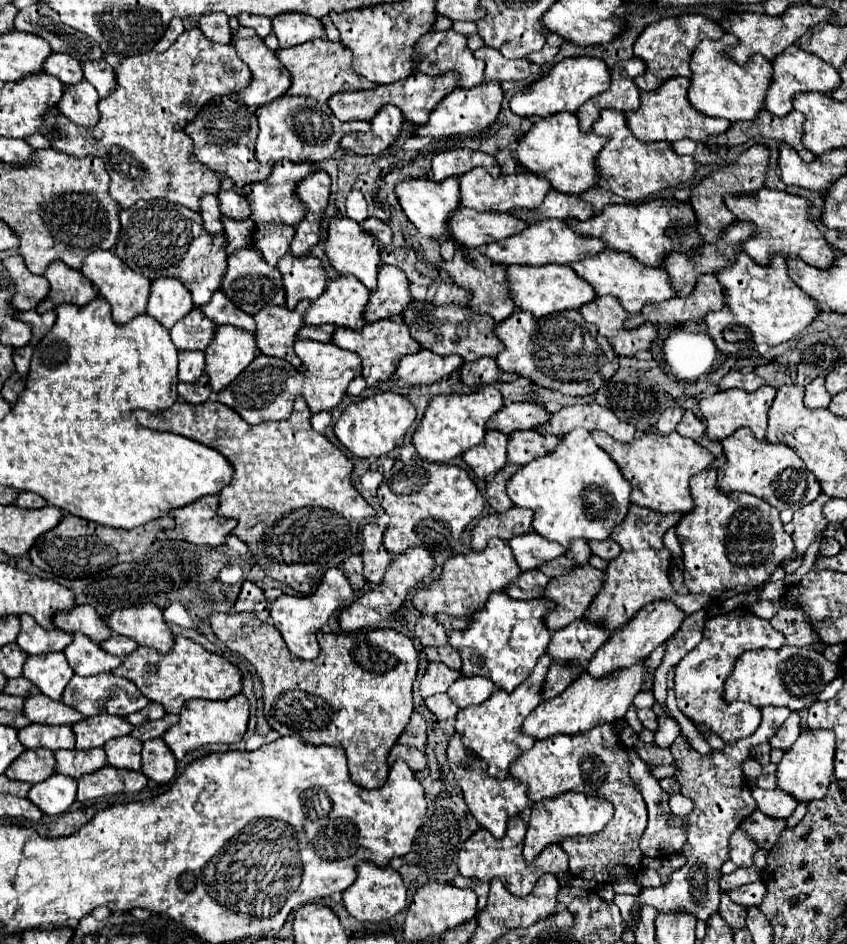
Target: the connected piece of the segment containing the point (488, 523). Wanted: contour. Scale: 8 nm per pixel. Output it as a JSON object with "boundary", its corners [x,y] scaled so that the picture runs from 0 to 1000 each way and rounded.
{"boundary":[[[603,537],[596,543],[575,546],[561,556],[556,567],[556,579],[558,584],[570,584],[580,569],[601,573],[603,569],[627,565],[629,563],[627,552],[629,552],[627,539],[615,539],[615,537]]]}

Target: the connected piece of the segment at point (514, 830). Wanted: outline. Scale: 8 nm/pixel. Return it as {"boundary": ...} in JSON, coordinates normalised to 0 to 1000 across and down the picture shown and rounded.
{"boundary":[[[606,865],[601,870],[599,882],[596,882],[594,889],[584,889],[584,887],[580,887],[577,880],[566,878],[558,887],[554,887],[547,893],[547,897],[542,901],[542,912],[540,912],[542,914],[542,925],[547,929],[566,931],[566,933],[575,933],[575,935],[582,933],[582,931],[591,931],[603,948],[622,950],[641,926],[649,925],[660,929],[660,927],[672,923],[669,904],[660,895],[651,895],[651,899],[643,899],[643,904],[639,904],[632,914],[627,914],[627,916],[620,914],[617,904],[615,904],[617,901],[617,885],[620,885],[620,872],[617,872],[615,865],[610,865],[610,868]]]}

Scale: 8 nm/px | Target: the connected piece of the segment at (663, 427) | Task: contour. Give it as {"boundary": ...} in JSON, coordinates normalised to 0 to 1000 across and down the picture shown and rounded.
{"boundary":[[[797,431],[797,433],[785,433],[785,438],[783,438],[783,440],[778,442],[778,446],[776,446],[778,461],[790,461],[790,459],[795,459],[804,444],[806,444],[806,433],[802,433],[802,431]]]}

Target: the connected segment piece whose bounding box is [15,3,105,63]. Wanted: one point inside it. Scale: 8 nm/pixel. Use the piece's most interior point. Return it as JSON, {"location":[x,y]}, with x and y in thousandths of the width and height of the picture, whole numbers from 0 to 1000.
{"location":[48,21]}

